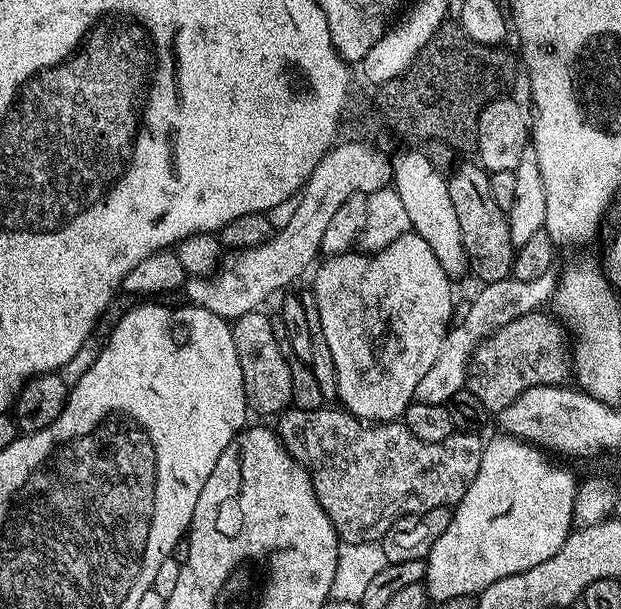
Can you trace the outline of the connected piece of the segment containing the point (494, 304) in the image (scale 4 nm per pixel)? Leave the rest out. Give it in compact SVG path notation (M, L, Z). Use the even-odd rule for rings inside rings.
M549 270L533 280L518 280L509 278L490 282L481 287L481 292L472 300L468 313L453 323L442 338L442 346L438 346L438 358L434 358L430 370L422 374L416 387L415 402L430 402L431 404L447 405L454 394L465 391L466 381L470 371L472 353L487 336L493 336L506 322L518 318L522 314L543 309L544 303L551 301L556 295L558 276L555 271Z

